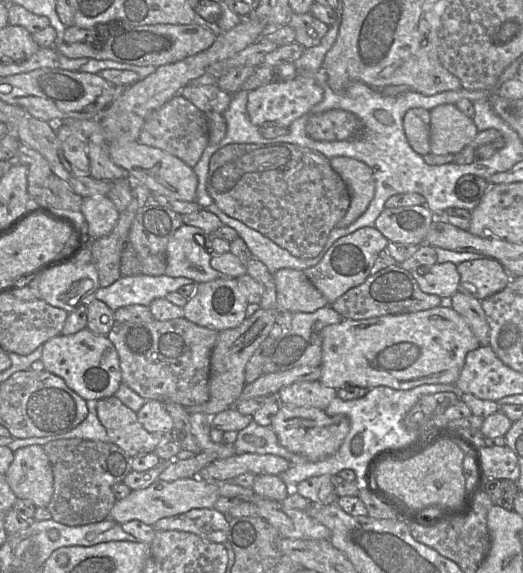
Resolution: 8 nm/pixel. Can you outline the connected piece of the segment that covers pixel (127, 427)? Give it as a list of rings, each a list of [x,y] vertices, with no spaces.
[[[115,395],[98,400],[96,411],[111,442],[132,458],[154,452],[158,445],[170,439],[170,433],[148,432],[138,421],[136,412]]]

